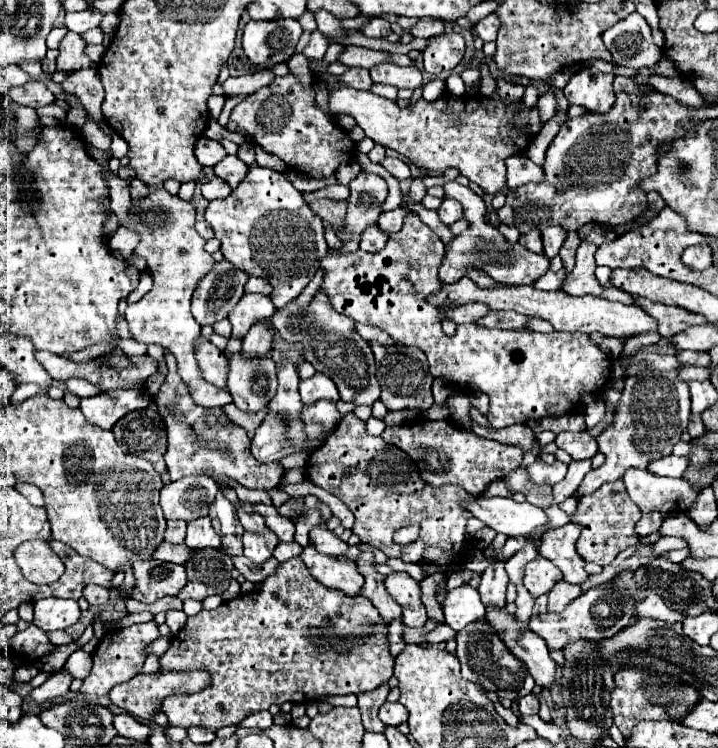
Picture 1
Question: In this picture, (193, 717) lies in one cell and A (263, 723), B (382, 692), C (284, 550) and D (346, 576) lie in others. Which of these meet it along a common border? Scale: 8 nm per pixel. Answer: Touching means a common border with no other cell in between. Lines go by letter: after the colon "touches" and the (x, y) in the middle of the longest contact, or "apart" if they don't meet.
A: touches (252, 714)
B: touches (373, 689)
C: touches (290, 558)
D: touches (323, 584)

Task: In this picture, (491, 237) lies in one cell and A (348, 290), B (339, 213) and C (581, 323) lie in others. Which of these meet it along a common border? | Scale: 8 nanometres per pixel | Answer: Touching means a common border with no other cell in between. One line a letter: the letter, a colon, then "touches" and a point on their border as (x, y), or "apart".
A: touches (440, 266)
B: apart
C: touches (518, 285)

